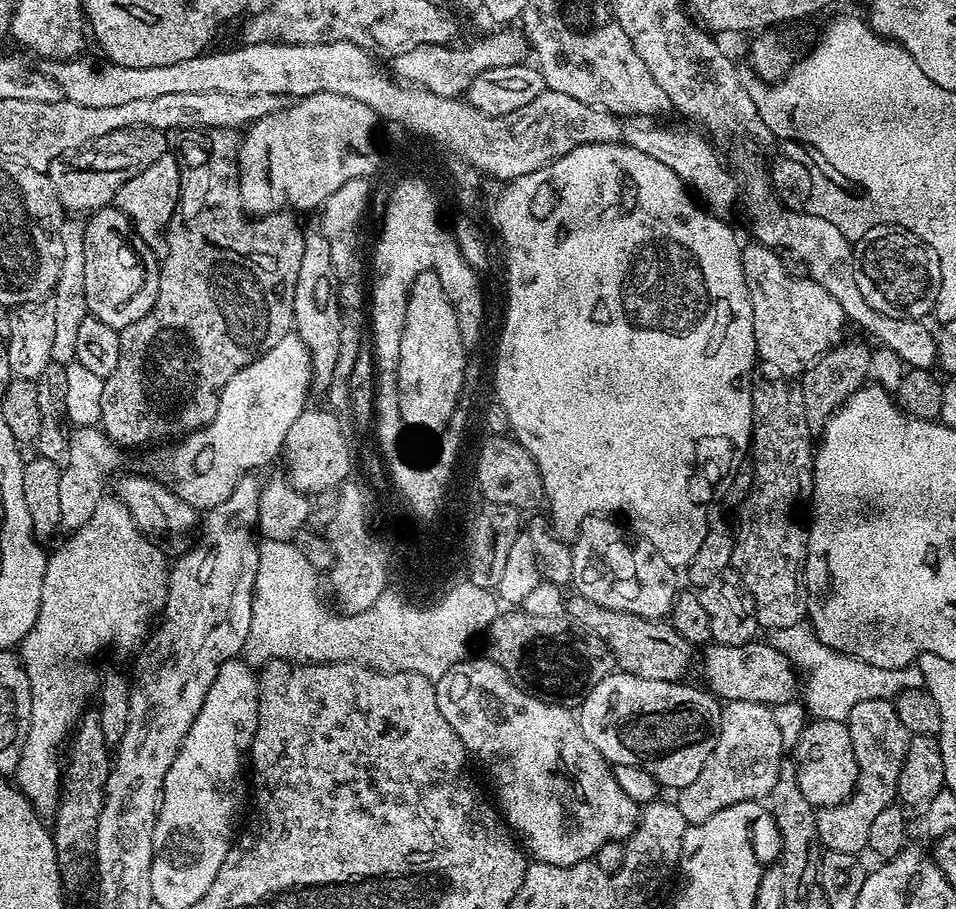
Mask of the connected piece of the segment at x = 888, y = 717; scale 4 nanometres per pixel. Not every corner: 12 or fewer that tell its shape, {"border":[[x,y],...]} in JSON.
{"border":[[891,699],[846,723],[858,762],[848,799],[817,811],[821,849],[860,854],[897,799],[910,734]]}

